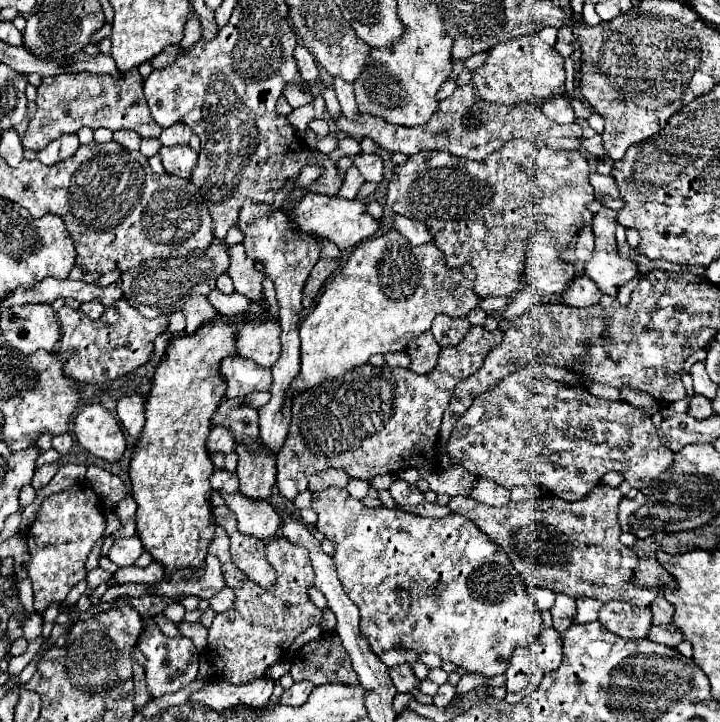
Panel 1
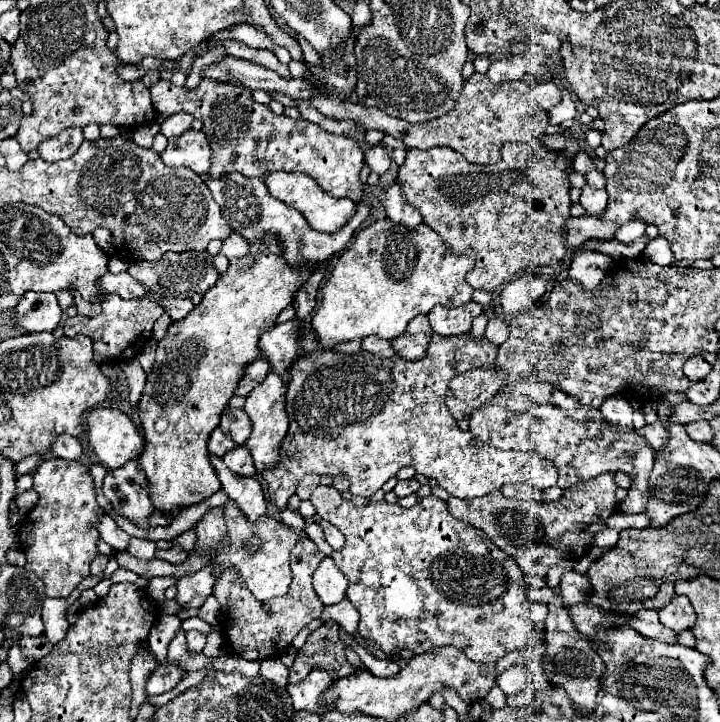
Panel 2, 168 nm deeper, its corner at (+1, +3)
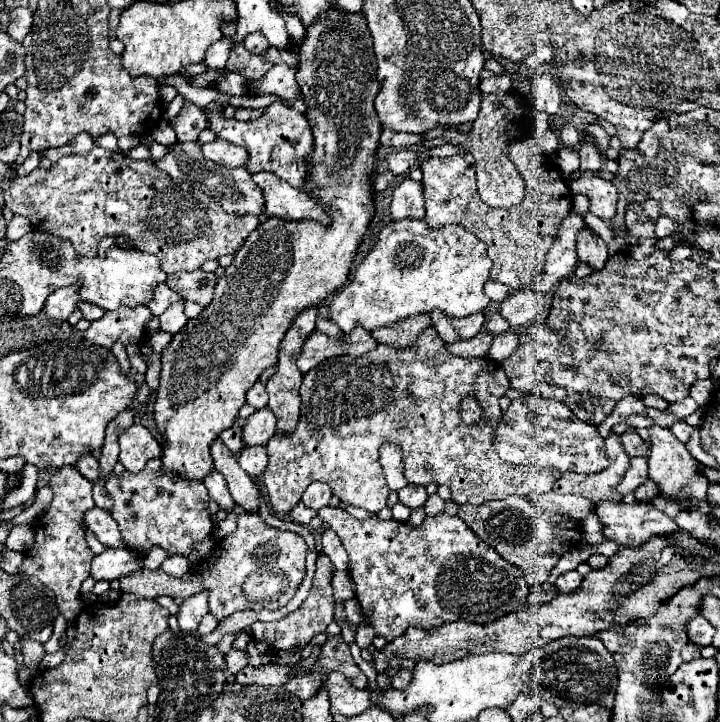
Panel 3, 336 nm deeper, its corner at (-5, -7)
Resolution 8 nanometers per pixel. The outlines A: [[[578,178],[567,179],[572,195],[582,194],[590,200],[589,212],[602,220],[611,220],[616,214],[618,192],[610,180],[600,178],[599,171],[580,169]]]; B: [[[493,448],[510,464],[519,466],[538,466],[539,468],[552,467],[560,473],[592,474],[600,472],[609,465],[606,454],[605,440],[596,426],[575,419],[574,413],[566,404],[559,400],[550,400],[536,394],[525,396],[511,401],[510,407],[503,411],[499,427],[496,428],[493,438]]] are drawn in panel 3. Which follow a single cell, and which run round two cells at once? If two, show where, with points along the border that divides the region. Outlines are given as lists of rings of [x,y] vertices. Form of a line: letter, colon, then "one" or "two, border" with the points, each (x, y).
A: one
B: one

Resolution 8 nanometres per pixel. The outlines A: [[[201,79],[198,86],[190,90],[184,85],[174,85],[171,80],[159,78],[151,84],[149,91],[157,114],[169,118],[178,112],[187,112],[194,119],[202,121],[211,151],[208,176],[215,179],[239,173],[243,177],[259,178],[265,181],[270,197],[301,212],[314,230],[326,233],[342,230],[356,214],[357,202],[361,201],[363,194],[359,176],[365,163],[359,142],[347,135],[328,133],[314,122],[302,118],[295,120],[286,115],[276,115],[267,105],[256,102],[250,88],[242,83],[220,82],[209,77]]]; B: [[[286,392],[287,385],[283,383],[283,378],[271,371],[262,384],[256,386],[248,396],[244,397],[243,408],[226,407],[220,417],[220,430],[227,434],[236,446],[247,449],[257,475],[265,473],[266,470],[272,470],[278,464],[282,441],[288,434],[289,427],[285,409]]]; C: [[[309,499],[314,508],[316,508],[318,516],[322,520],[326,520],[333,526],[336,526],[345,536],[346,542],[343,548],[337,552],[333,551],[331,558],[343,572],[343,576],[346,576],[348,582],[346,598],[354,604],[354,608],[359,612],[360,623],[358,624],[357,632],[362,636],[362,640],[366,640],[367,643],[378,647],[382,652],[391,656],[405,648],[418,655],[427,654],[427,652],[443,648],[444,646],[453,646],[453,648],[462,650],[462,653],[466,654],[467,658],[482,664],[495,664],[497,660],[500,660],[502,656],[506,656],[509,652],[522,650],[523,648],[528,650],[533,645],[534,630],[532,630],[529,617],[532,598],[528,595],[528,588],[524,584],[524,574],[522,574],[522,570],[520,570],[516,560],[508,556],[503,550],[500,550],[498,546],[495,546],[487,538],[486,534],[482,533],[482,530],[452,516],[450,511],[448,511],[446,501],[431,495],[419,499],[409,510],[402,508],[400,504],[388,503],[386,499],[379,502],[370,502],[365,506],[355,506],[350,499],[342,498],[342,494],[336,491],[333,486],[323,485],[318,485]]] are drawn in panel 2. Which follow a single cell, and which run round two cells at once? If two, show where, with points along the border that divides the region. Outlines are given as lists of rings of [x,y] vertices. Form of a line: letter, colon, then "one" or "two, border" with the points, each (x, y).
A: two, border (265, 181), (276, 170), (298, 171), (309, 175), (334, 197), (348, 197), (356, 203)
B: two, border (243, 408), (243, 412), (250, 424), (250, 431), (242, 443), (243, 445)
C: one

